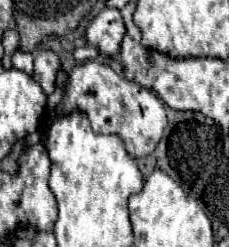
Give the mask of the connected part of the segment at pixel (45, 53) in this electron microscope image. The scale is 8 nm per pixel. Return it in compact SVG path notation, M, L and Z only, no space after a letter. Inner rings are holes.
M42 50L36 54L32 78L42 86L44 94L54 92L54 80L58 70L60 70L60 60L52 50Z

